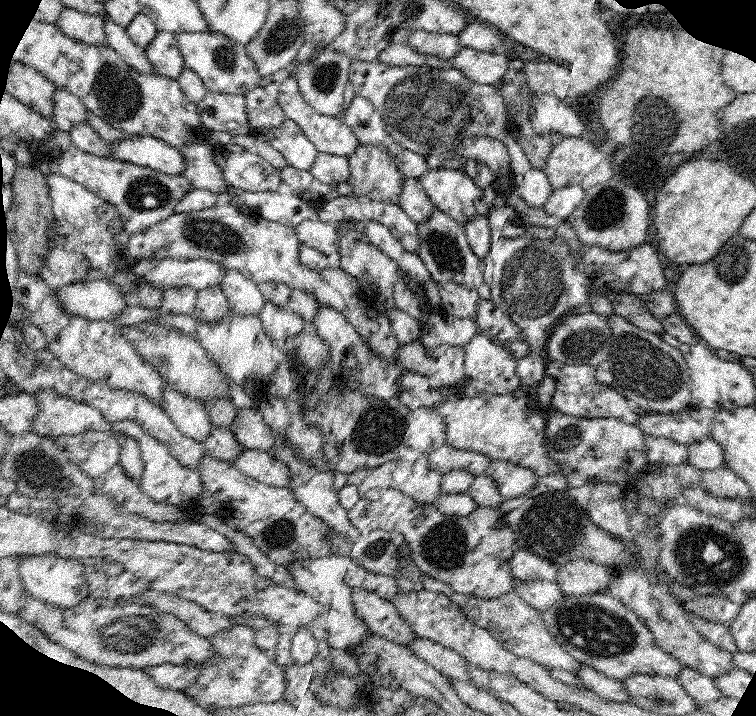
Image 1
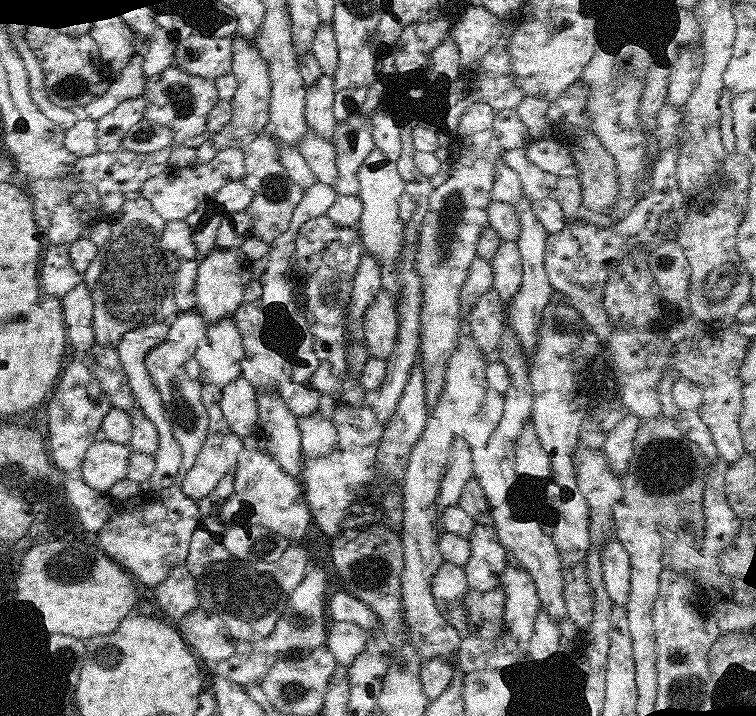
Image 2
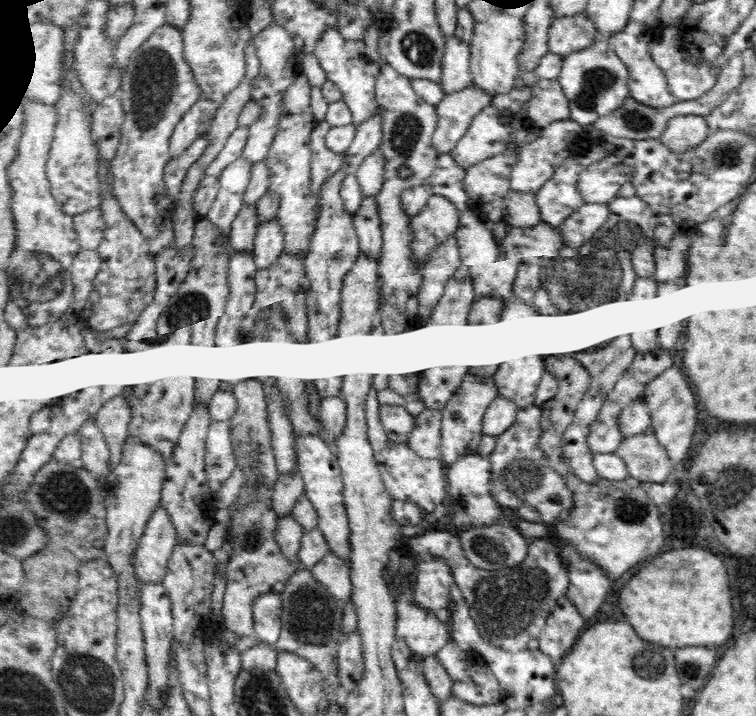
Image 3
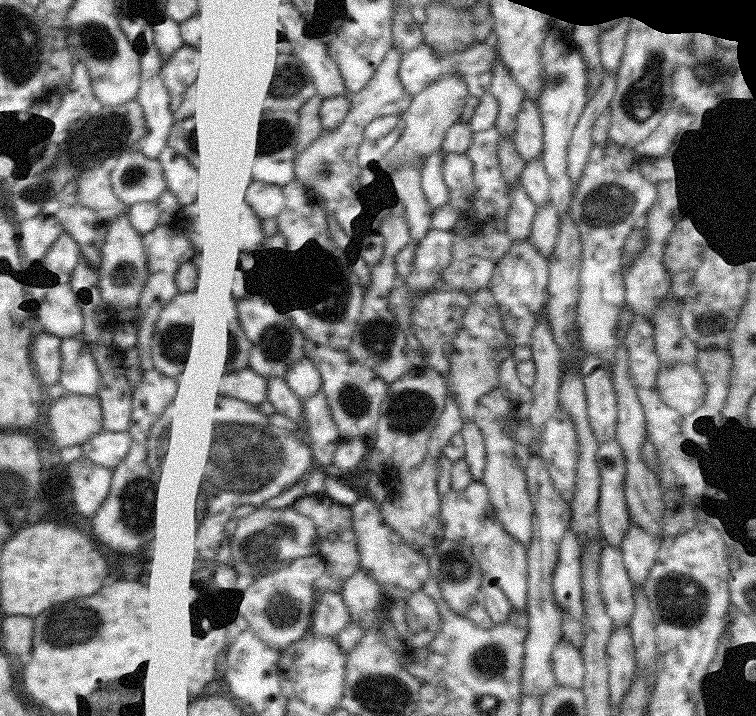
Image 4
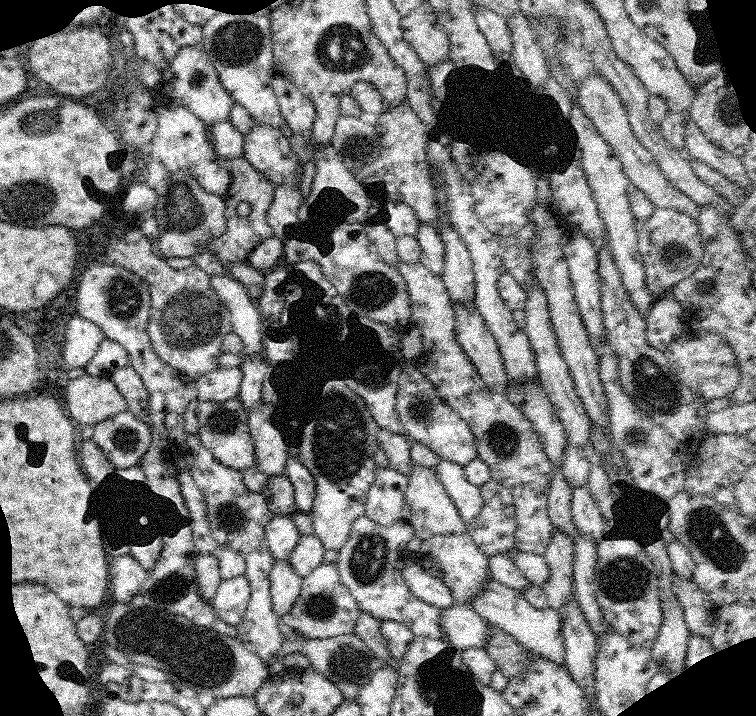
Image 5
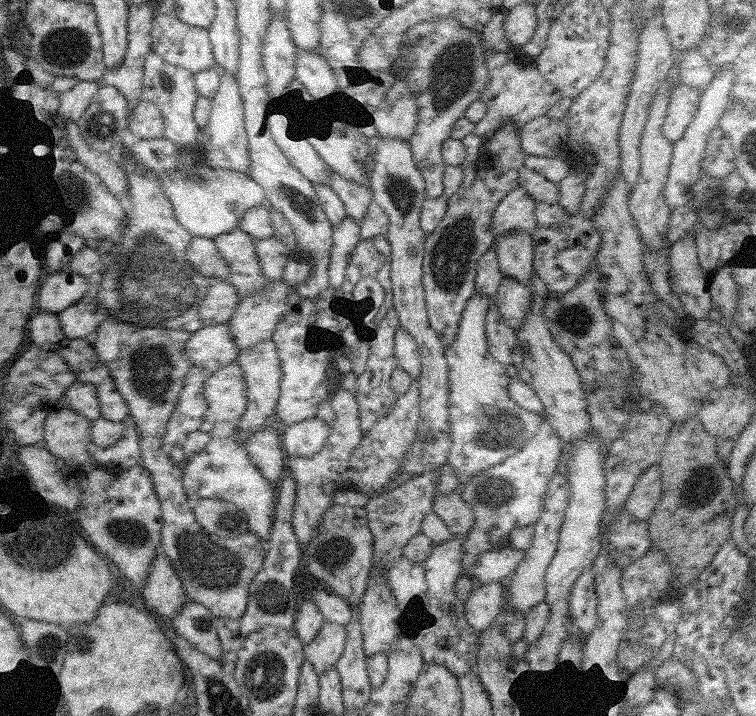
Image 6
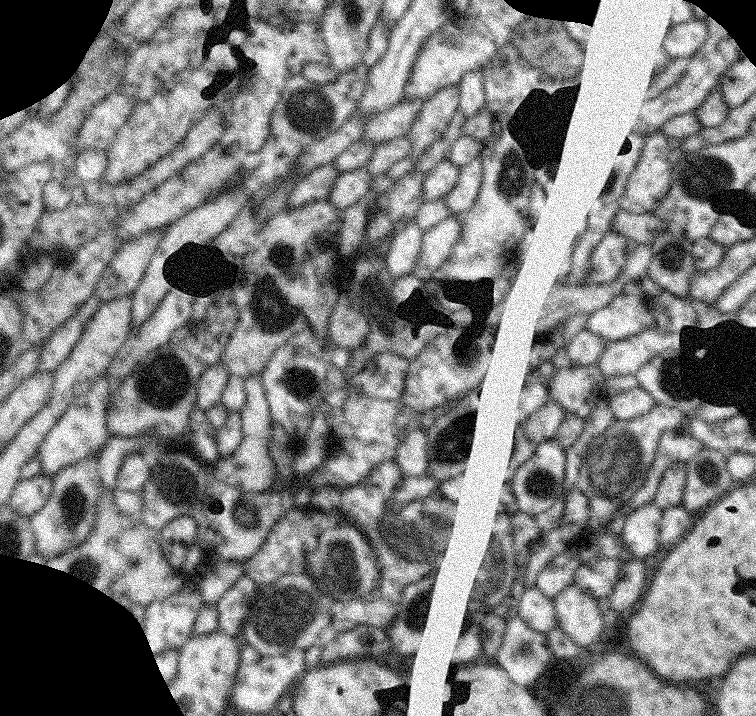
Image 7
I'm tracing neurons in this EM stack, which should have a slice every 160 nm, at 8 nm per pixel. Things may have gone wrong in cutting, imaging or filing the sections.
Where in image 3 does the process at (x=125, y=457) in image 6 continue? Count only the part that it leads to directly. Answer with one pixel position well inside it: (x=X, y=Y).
(x=585, y=274)

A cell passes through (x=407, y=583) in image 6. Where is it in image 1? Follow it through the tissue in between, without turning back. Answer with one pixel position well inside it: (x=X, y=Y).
(x=512, y=481)

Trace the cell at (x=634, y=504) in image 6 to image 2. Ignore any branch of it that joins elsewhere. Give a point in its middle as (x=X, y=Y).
(x=618, y=447)

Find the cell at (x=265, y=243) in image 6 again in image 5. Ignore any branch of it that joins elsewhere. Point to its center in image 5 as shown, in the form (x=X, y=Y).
(x=308, y=551)

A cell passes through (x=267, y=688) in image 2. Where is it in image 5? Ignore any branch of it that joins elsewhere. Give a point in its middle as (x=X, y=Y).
(x=229, y=140)

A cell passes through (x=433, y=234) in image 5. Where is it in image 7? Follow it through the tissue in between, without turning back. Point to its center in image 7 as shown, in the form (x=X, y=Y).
(x=212, y=381)

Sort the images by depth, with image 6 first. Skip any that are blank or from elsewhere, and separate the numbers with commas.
6, 2, 3, 1, 7, 4, 5

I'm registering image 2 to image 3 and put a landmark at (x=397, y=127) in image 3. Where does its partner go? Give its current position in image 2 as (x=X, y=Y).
(x=366, y=145)

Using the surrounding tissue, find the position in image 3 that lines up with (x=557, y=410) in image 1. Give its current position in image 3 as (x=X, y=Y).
(x=413, y=555)

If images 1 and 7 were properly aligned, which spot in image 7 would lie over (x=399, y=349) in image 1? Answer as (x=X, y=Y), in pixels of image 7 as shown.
(x=366, y=374)

